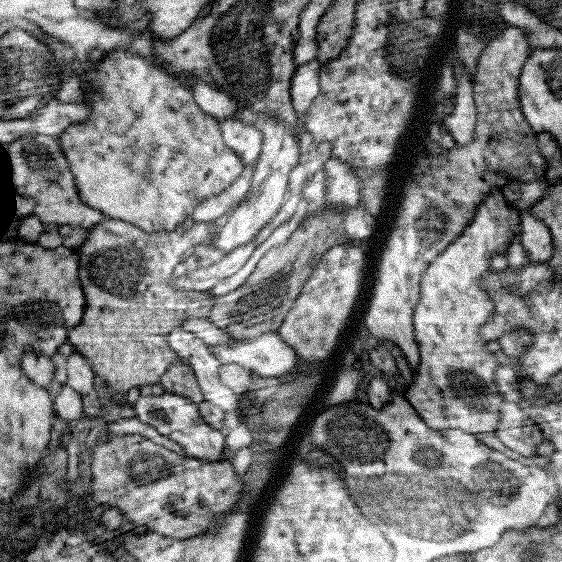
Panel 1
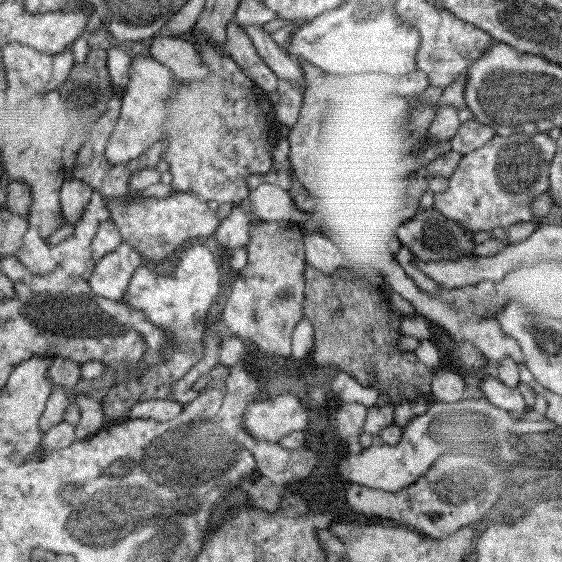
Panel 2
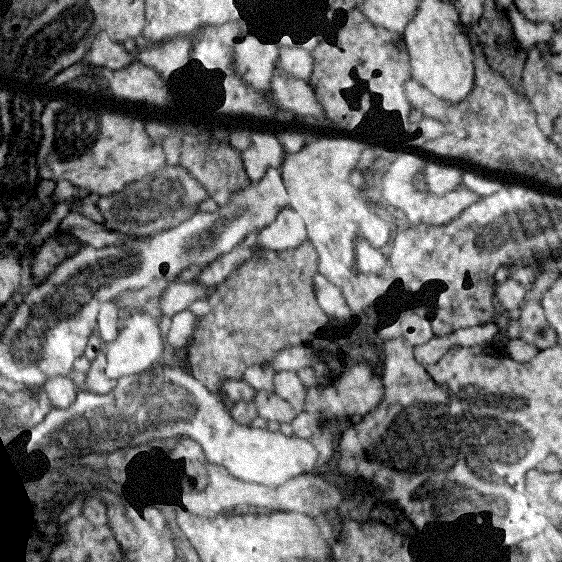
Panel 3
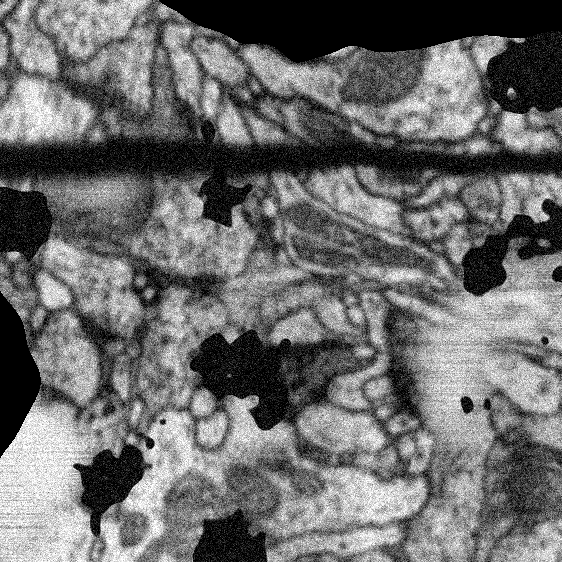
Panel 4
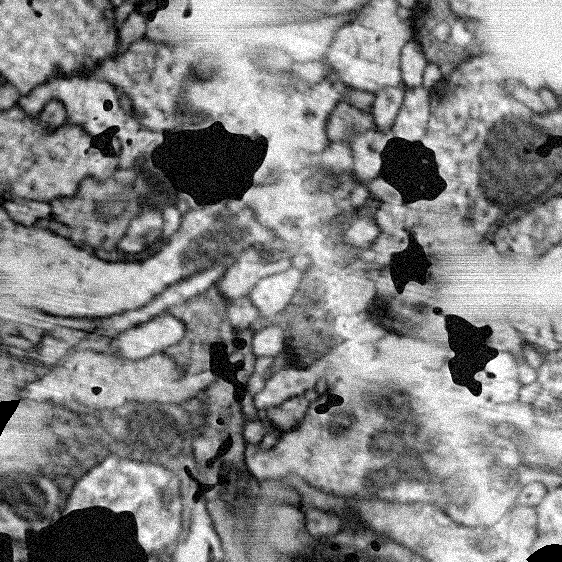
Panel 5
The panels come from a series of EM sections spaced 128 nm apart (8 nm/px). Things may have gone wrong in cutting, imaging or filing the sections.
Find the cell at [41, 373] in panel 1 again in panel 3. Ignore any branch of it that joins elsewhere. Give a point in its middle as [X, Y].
[53, 327]

